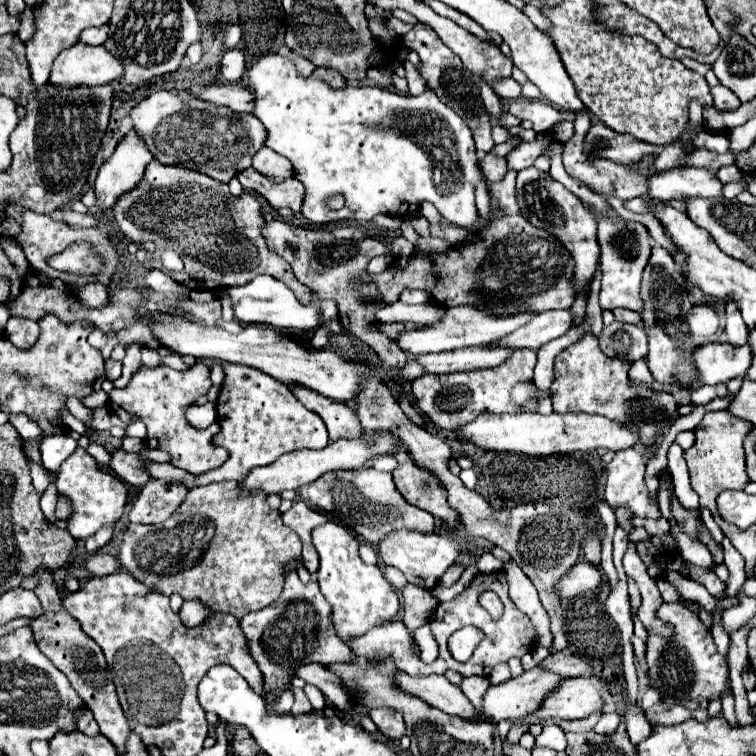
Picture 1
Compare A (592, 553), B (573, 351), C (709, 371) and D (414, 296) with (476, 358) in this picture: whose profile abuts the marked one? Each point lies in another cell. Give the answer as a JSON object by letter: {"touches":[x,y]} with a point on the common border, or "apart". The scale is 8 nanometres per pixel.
{"A":"apart","B":"apart","C":"apart","D":"apart"}

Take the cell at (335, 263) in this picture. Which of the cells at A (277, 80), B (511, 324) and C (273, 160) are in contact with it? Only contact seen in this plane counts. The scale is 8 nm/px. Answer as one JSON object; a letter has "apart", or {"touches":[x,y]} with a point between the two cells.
{"A":{"touches":[318,226]},"B":{"touches":[400,349]},"C":"apart"}

